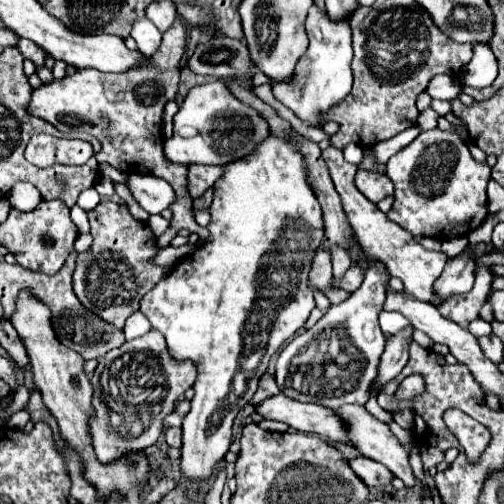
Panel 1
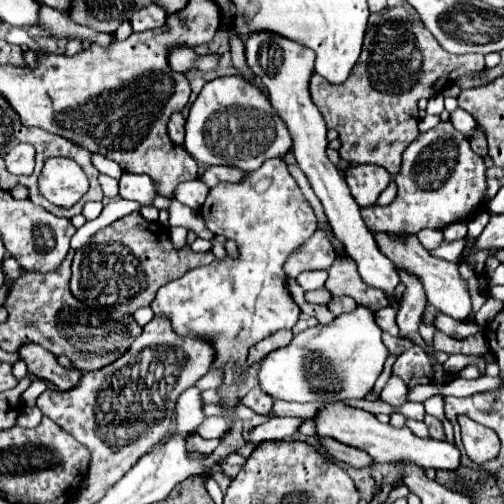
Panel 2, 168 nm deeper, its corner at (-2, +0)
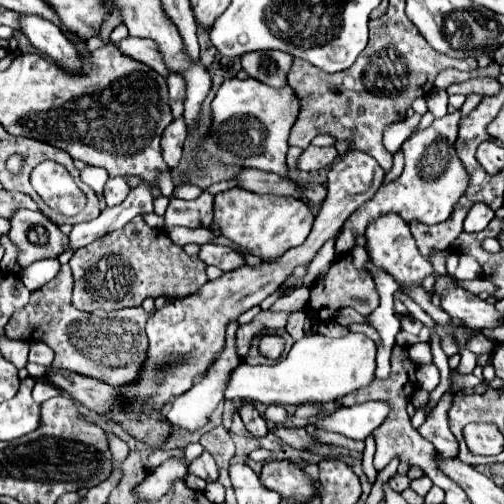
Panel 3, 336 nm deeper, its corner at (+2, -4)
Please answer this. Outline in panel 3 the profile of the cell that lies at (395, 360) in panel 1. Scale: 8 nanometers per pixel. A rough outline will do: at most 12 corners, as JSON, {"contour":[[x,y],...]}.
{"contour":[[395,214],[367,226],[371,262],[403,292],[433,272],[407,222]]}

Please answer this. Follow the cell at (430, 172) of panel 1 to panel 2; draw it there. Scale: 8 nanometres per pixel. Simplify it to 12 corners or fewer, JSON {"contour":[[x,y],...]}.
{"contour":[[451,122],[403,152],[389,206],[375,234],[443,230],[477,212],[483,158]]}

